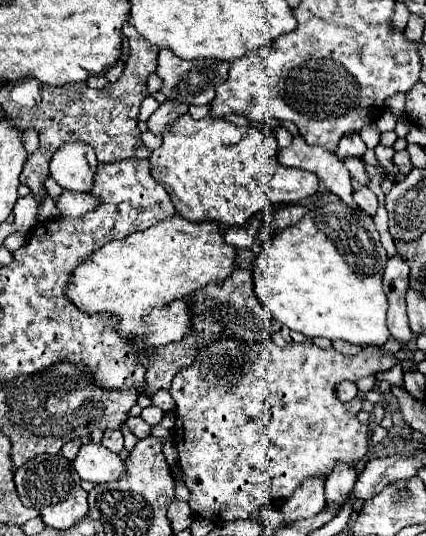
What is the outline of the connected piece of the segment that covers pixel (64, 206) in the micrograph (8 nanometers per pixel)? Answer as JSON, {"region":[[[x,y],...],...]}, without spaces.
{"region":[[[63,190],[61,198],[57,200],[57,208],[59,208],[61,216],[83,216],[85,212],[91,212],[99,204],[101,204],[101,200],[91,194],[67,192],[67,190]]]}

